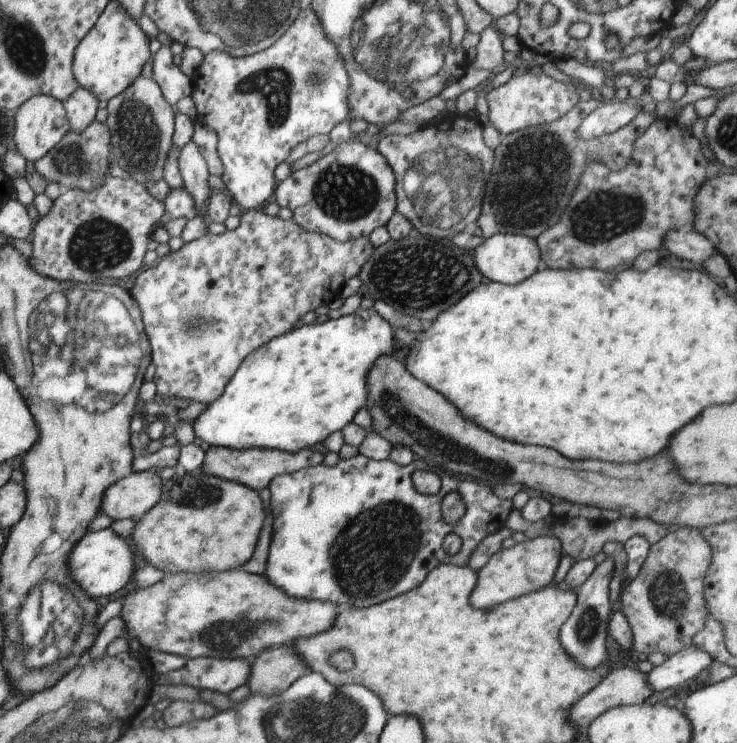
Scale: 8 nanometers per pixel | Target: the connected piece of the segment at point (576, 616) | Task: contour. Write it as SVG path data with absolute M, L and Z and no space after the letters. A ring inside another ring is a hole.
M608 556L599 564L592 575L576 591L577 602L573 612L560 628L558 639L566 654L573 662L588 671L596 671L609 656L606 649L606 636L611 613L609 602L609 583L614 571L614 561Z

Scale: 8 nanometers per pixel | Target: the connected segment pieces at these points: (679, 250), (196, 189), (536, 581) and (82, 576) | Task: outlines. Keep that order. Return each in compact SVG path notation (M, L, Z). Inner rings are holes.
M694 228L671 231L665 237L663 246L676 257L701 265L719 252L714 242Z
M191 141L178 153L183 189L191 195L199 213L202 208L206 208L211 194L208 183L210 175L201 151L200 147Z
M551 535L527 539L512 548L496 552L477 573L476 588L470 594L470 606L484 610L502 604L512 596L518 598L522 594L543 590L553 582L561 557L561 540Z
M111 528L87 532L75 547L72 548L68 570L78 582L81 590L92 598L112 596L127 586L134 574L134 560L132 550L123 537L117 536Z

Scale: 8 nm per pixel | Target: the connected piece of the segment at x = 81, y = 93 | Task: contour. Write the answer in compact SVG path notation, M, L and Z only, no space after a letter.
M82 86L63 104L67 108L67 118L74 133L82 133L95 122L99 101Z

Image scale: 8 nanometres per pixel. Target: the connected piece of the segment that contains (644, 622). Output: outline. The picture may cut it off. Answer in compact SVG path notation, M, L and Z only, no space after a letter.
M675 526L661 540L650 546L649 556L637 576L625 581L626 587L621 592L618 604L631 627L633 649L642 657L656 652L668 656L677 654L690 647L693 637L703 630L705 621L709 618L703 598L703 581L711 559L711 549L700 529Z

